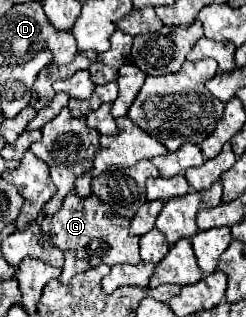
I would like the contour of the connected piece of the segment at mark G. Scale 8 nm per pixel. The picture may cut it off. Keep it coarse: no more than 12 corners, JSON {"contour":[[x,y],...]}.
{"contour":[[93,192],[41,222],[91,266],[139,264],[139,238]]}

